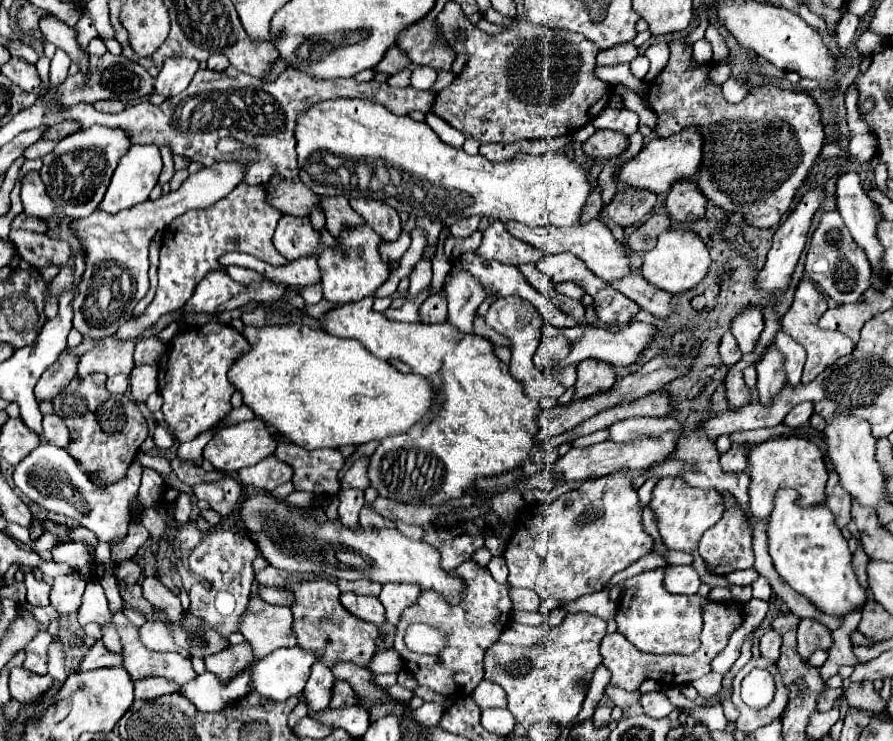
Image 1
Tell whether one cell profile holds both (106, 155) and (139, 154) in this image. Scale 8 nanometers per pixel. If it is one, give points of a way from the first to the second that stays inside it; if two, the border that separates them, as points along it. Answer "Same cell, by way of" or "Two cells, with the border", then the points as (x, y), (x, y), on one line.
Two cells, with the border (100, 208), (101, 201), (107, 192), (112, 172), (115, 172), (121, 157), (127, 154), (132, 144)

